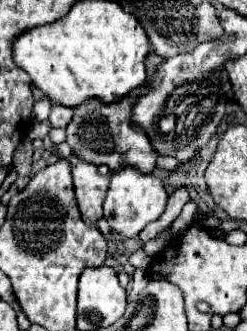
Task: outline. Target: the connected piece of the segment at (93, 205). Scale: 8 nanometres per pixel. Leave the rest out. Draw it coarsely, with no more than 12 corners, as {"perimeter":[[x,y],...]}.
{"perimeter":[[71,157],[73,187],[83,221],[97,227],[109,177]]}

